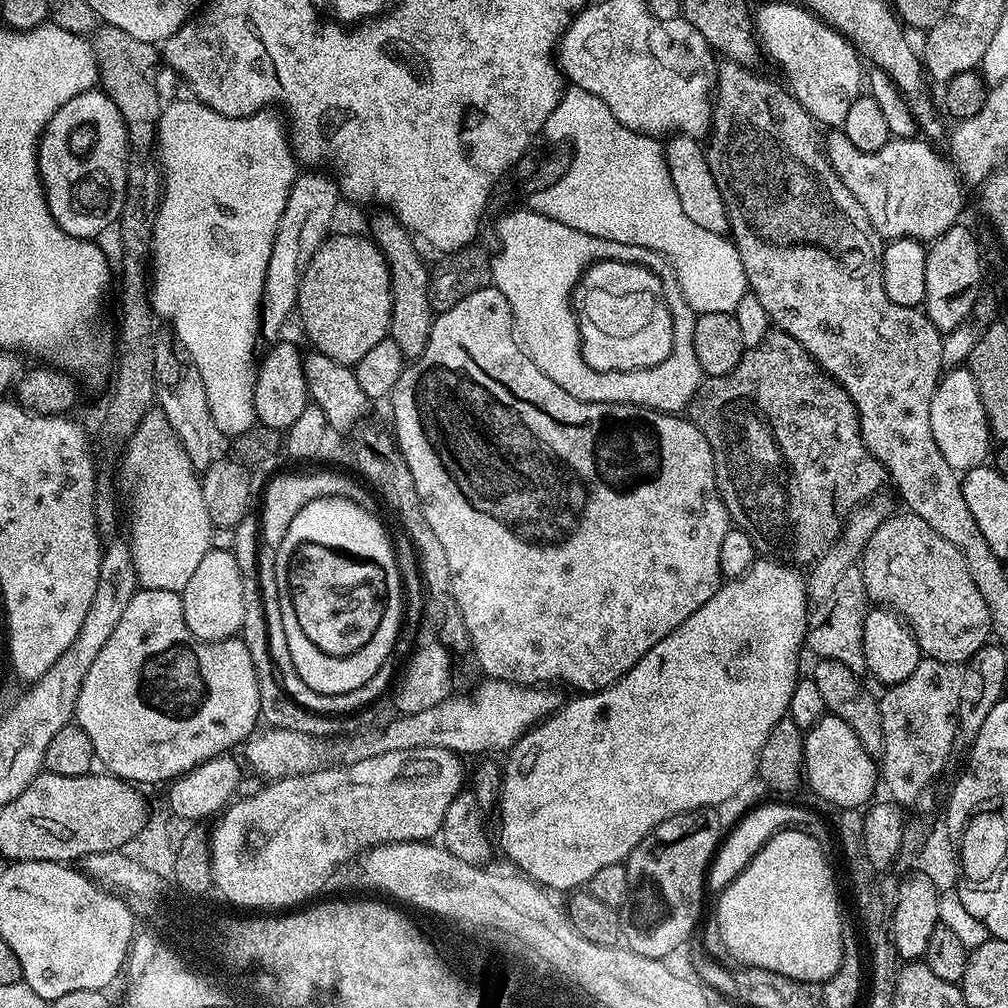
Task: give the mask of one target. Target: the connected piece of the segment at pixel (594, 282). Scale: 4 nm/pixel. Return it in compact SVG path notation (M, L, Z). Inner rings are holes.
M597 260L584 269L576 289L572 291L572 309L576 311L576 321L580 327L580 349L586 362L596 372L629 372L658 366L658 362L672 353L670 338L674 338L674 334L670 334L672 316L666 316L667 308L662 282L653 272L641 264ZM602 316L606 320L612 320L610 324L624 324L622 316L626 316L626 322L630 322L630 332L624 336L620 330L618 336L618 330L612 328L608 330L606 344L606 334L600 334L598 338L598 330L594 332L594 328L602 326L602 322L594 322L594 318Z

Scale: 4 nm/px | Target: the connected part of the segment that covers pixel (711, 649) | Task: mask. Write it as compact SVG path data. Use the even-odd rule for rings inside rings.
M760 558L755 564L750 566L750 570L745 576L737 576L729 579L727 582L721 583L720 588L714 594L714 598L710 598L710 602L706 602L706 606L698 606L698 610L694 610L694 614L690 614L690 618L686 618L686 622L682 622L682 626L678 626L678 630L674 630L670 634L666 634L666 638L662 638L662 642L658 642L658 646L654 646L654 650L650 650L644 655L634 667L627 672L620 680L615 680L608 688L604 688L600 692L590 692L587 694L577 695L577 700L572 700L565 703L556 711L553 716L539 723L536 727L530 729L519 740L513 748L509 748L506 753L506 759L502 764L503 780L501 782L500 802L498 805L498 815L500 814L500 848L504 851L504 856L509 860L513 869L519 870L529 880L536 881L537 884L545 889L553 890L552 888L570 888L569 890L579 889L581 886L587 885L590 878L594 878L594 874L598 874L598 870L602 870L602 866L614 866L615 864L627 861L630 853L634 850L634 846L638 846L638 842L642 842L642 838L646 838L653 832L662 822L669 820L671 816L677 816L680 812L693 812L696 808L711 808L733 797L735 793L746 782L757 775L756 767L760 761L762 754L762 746L766 746L766 738L770 738L770 730L774 730L774 726L778 726L780 720L788 716L788 707L790 706L790 694L794 694L794 686L798 679L796 671L800 668L800 648L805 647L806 637L808 635L808 618L810 615L810 599L808 591L805 588L805 577L799 576L797 569L787 562L781 562L776 558Z

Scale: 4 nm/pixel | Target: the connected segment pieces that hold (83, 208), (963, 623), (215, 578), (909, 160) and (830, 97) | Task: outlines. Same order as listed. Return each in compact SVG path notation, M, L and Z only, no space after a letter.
M93 90L91 92L83 92L74 98L70 98L70 102L66 102L66 106L62 106L62 110L58 110L50 118L50 122L44 127L44 135L40 137L40 151L36 153L38 162L40 163L40 181L44 183L44 197L48 203L50 214L54 218L54 222L58 222L58 226L62 230L66 230L66 234L71 236L82 236L85 238L99 237L99 232L104 232L108 227L115 225L120 218L120 211L124 205L126 198L126 174L128 173L128 131L124 125L122 114L118 110L118 106L114 104L102 90Z
M892 514L882 522L865 546L859 567L864 575L869 601L876 606L887 606L903 617L927 659L963 665L972 659L976 651L989 643L993 635L990 610L986 610L986 601L978 592L978 586L974 586L974 578L970 578L966 558L958 546L946 542L942 534L930 530L922 518L903 515Z
M212 548L198 562L190 582L182 593L186 626L198 640L230 640L239 633L244 611L242 610L242 574L232 551Z
M836 130L827 137L826 151L832 169L840 176L840 181L848 187L850 194L858 198L858 202L866 210L874 230L885 241L901 240L907 236L911 240L931 242L937 236L950 230L953 224L961 219L960 211L964 208L964 192L960 189L960 180L956 172L931 148L924 138L893 138L882 150L863 152L844 136L843 131Z
M764 4L754 12L754 35L759 47L784 71L783 79L792 97L799 102L817 125L836 130L846 122L846 113L854 106L866 84L866 68L862 57L849 40L836 28L831 28L825 20L796 4Z

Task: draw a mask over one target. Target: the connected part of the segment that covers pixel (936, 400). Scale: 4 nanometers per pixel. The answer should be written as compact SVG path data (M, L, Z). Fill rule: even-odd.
M967 366L947 369L941 375L930 402L930 430L934 430L934 442L938 442L942 458L950 462L950 466L957 474L981 467L987 461L984 460L987 456L989 459L994 437L988 428L982 398L978 398L978 386L974 382L974 374Z

